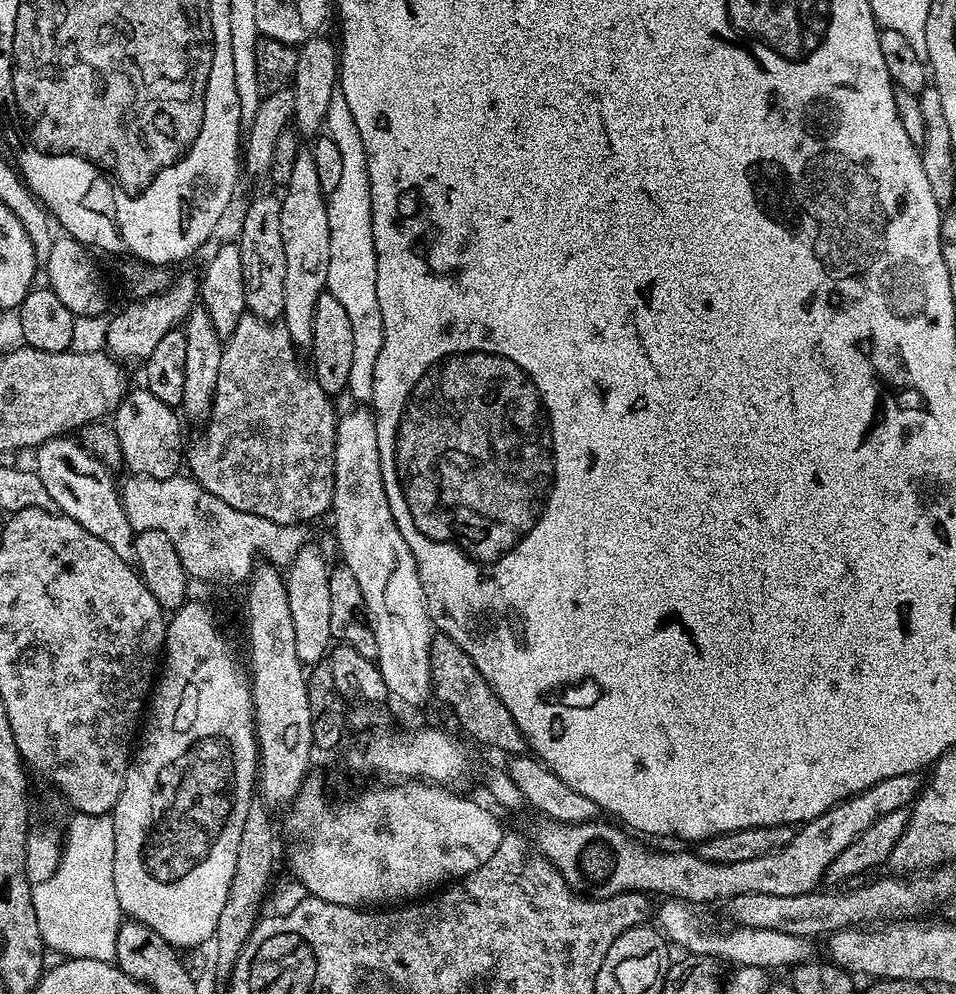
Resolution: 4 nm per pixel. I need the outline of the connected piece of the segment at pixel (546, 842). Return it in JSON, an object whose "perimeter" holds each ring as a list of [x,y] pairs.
{"perimeter":[[[916,774],[882,778],[882,782],[799,825],[793,831],[791,842],[782,846],[782,850],[762,854],[762,858],[750,858],[747,862],[706,862],[706,858],[695,851],[672,853],[644,849],[631,840],[633,837],[623,827],[615,823],[603,824],[600,818],[581,824],[560,824],[545,819],[534,835],[534,843],[573,890],[593,900],[605,900],[623,892],[657,892],[660,898],[699,906],[712,904],[715,900],[727,902],[738,894],[806,894],[821,887],[830,862],[834,862],[834,858],[838,858],[862,830],[874,826],[882,814],[894,814],[894,810],[908,808],[919,796],[921,787],[921,777]]]}

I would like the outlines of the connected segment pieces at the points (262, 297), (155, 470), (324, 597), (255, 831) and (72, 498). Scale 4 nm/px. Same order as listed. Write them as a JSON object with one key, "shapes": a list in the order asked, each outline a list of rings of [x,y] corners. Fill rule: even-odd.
{"shapes":[[[[256,196],[244,212],[238,237],[242,254],[244,306],[260,320],[279,321],[286,306],[286,246],[282,246],[282,206],[280,196]]],[[[147,386],[139,387],[133,387],[125,395],[114,413],[116,437],[124,459],[123,467],[129,468],[128,472],[137,477],[168,479],[177,475],[182,468],[181,417],[173,405],[162,402],[162,398],[154,398],[154,394],[150,394]],[[176,412],[178,417],[176,417]]],[[[300,548],[292,560],[288,572],[286,568],[286,594],[290,598],[290,618],[294,621],[294,646],[298,650],[298,658],[305,666],[311,666],[325,659],[330,645],[333,643],[330,630],[330,571],[329,564],[324,562],[324,556],[316,548]]],[[[253,798],[250,810],[246,810],[246,822],[242,825],[242,839],[238,842],[238,863],[234,865],[234,878],[230,881],[230,894],[226,894],[226,906],[218,917],[214,937],[216,944],[216,972],[221,978],[232,975],[232,968],[238,962],[250,934],[256,929],[261,915],[260,903],[272,880],[276,868],[276,828],[272,825],[273,813],[263,799]]],[[[61,434],[35,449],[35,472],[42,478],[53,505],[63,515],[74,518],[74,522],[90,530],[94,538],[102,538],[102,542],[106,542],[106,546],[110,546],[118,558],[135,561],[136,532],[127,518],[118,484],[112,481],[113,473],[98,457],[86,451],[79,439],[71,440],[72,438],[71,435]]]]}

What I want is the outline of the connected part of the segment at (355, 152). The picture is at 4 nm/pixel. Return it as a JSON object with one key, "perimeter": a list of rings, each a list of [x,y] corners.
{"perimeter":[[[337,90],[330,98],[330,110],[326,110],[324,128],[342,154],[342,178],[334,194],[326,197],[328,221],[330,222],[330,270],[326,289],[346,310],[354,334],[354,359],[350,365],[348,392],[356,402],[372,399],[374,386],[374,362],[384,341],[382,310],[378,310],[378,266],[374,250],[374,226],[372,225],[372,203],[370,202],[370,174],[368,159],[362,146],[362,134],[354,123],[354,114],[346,106],[346,98]]]}

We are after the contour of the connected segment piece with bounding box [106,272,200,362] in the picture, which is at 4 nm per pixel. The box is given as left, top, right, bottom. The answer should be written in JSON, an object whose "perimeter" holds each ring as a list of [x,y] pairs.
{"perimeter":[[[184,272],[180,277],[176,276],[167,288],[153,296],[133,299],[133,304],[128,304],[117,316],[113,315],[109,322],[107,351],[117,361],[137,360],[143,362],[148,355],[162,342],[167,332],[179,329],[184,319],[188,317],[188,311],[197,307],[200,281],[197,273]]]}

